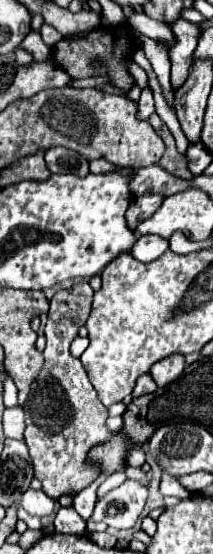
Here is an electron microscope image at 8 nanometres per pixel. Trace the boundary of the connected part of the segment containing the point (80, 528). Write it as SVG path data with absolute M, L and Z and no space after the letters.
M61 507L55 517L55 531L57 533L85 533L87 523L73 507Z

